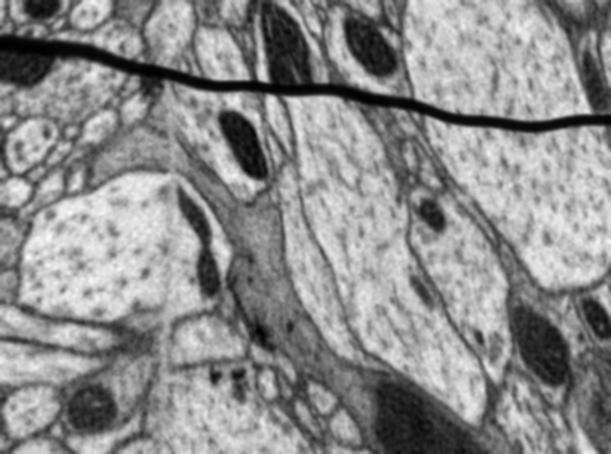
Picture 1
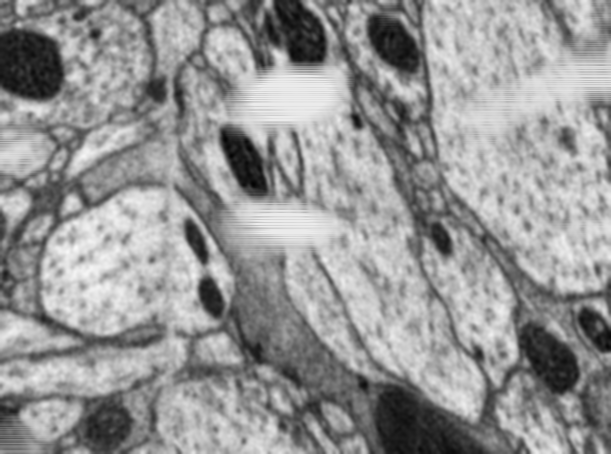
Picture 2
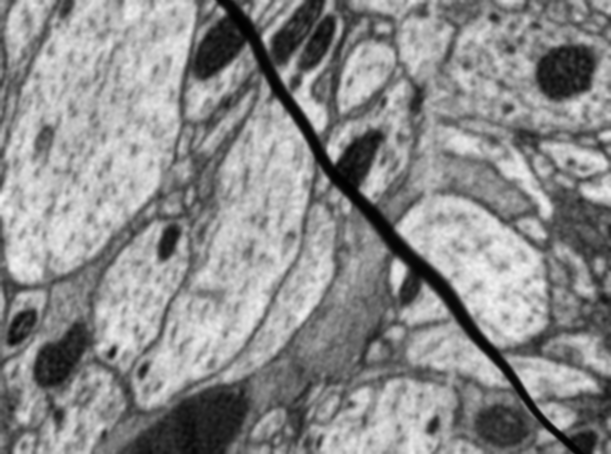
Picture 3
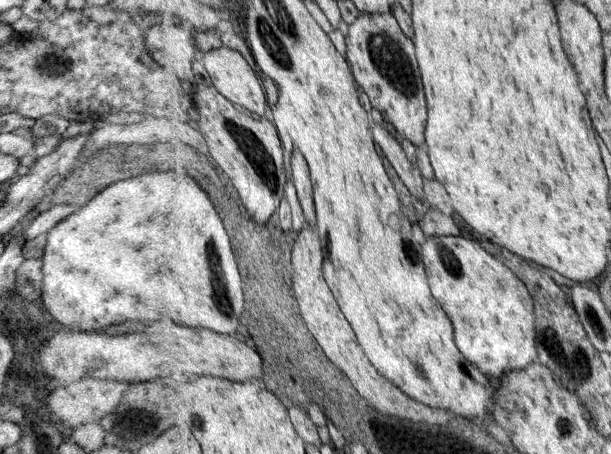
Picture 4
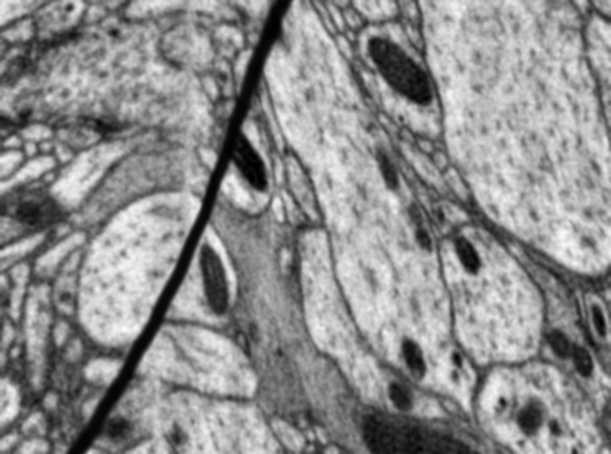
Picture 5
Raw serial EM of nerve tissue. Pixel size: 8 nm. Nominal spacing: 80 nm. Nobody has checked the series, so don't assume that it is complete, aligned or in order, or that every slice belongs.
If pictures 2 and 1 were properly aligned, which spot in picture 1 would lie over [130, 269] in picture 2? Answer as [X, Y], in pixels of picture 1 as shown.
[126, 254]

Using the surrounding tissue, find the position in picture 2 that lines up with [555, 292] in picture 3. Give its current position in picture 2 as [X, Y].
[42, 283]

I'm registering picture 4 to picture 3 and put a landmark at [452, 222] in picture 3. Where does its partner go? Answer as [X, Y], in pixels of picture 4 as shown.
[144, 200]

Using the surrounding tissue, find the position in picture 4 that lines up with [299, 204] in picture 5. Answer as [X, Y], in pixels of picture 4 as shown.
[307, 216]

